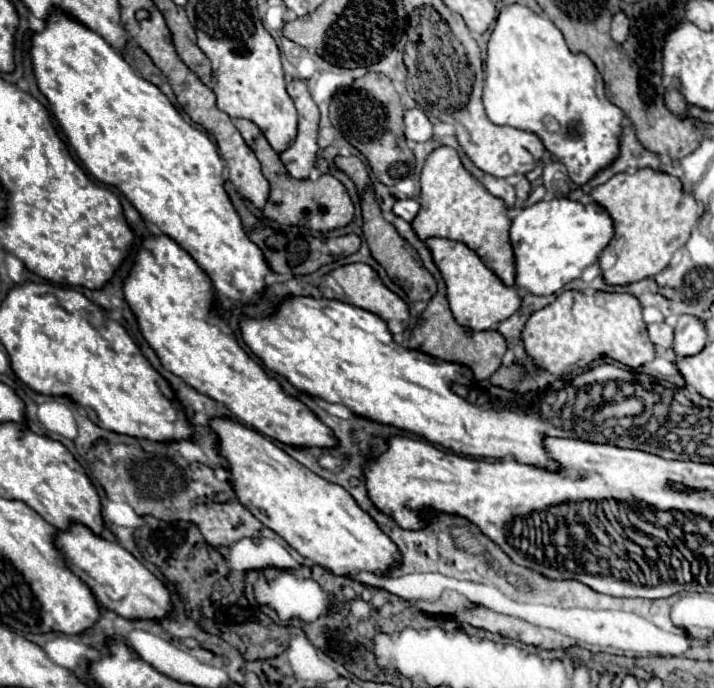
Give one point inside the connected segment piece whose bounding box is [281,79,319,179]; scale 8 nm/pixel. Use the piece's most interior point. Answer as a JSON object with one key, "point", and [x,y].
{"point":[300,157]}

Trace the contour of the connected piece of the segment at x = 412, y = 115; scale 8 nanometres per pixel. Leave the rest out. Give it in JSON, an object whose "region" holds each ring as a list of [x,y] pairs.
{"region":[[[409,109],[405,113],[405,139],[412,152],[417,143],[425,143],[419,141],[427,141],[431,139],[431,135],[433,135],[433,125],[427,119],[427,115],[421,109]]]}

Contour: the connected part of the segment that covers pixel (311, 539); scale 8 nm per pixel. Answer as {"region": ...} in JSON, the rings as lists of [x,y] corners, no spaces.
{"region":[[[215,417],[209,421],[209,429],[217,437],[219,453],[227,463],[231,475],[229,483],[239,503],[245,505],[265,527],[281,535],[303,557],[335,575],[357,571],[383,575],[399,565],[401,555],[395,543],[341,485],[315,475],[267,437],[233,419]]]}

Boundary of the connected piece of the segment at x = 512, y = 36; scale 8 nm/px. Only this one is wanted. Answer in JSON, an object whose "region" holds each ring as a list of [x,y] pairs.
{"region":[[[515,3],[499,11],[485,59],[483,105],[487,117],[495,125],[509,125],[515,129],[535,133],[543,141],[545,149],[565,163],[569,177],[579,185],[587,183],[619,153],[617,143],[621,135],[623,111],[607,101],[599,71],[587,55],[573,55],[567,49],[561,31],[545,15],[535,15],[531,9],[523,5]]]}

